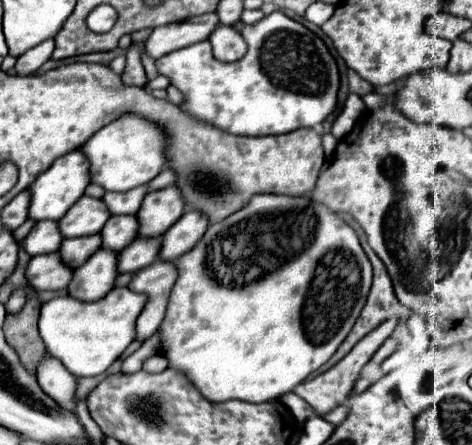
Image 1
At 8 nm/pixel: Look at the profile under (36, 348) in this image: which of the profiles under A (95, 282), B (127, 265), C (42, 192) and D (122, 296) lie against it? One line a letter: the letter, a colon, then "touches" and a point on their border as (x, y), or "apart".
A: apart
B: apart
C: apart
D: touches (39, 332)

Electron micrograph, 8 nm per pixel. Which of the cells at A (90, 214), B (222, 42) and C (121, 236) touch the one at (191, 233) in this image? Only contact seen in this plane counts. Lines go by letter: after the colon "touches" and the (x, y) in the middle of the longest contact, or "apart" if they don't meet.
A: apart
B: apart
C: apart

